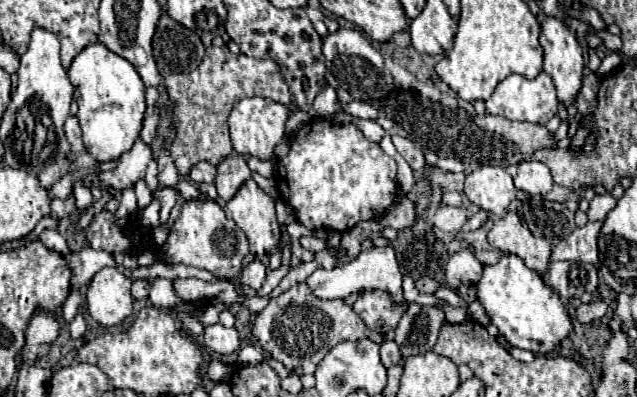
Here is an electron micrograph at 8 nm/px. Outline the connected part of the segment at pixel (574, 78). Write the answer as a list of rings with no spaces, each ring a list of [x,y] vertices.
[[[545,16],[545,20],[539,22],[541,24],[541,34],[539,34],[539,42],[543,46],[543,72],[547,72],[553,82],[555,82],[555,88],[557,88],[557,96],[559,100],[569,106],[579,88],[581,88],[581,80],[583,80],[583,66],[585,66],[585,60],[583,60],[583,50],[581,50],[581,44],[577,42],[575,34],[571,34],[571,30],[567,28],[567,24],[555,16]]]

